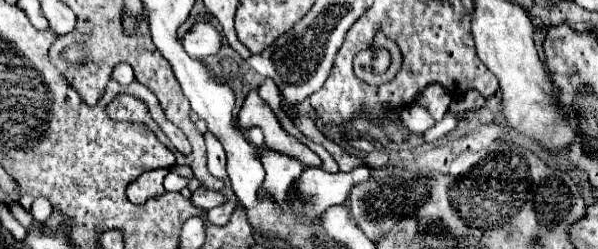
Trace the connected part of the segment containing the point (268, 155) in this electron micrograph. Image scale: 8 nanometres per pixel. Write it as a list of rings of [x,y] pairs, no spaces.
[[[262,145],[262,147],[256,147],[260,153],[260,161],[266,169],[266,179],[264,179],[264,185],[262,185],[262,191],[258,195],[266,195],[266,199],[274,199],[278,205],[292,205],[288,203],[288,195],[292,195],[292,187],[296,183],[296,179],[300,179],[304,167],[300,161],[292,159],[292,157],[286,157],[284,153],[278,153],[274,149],[270,149],[268,145]]]

